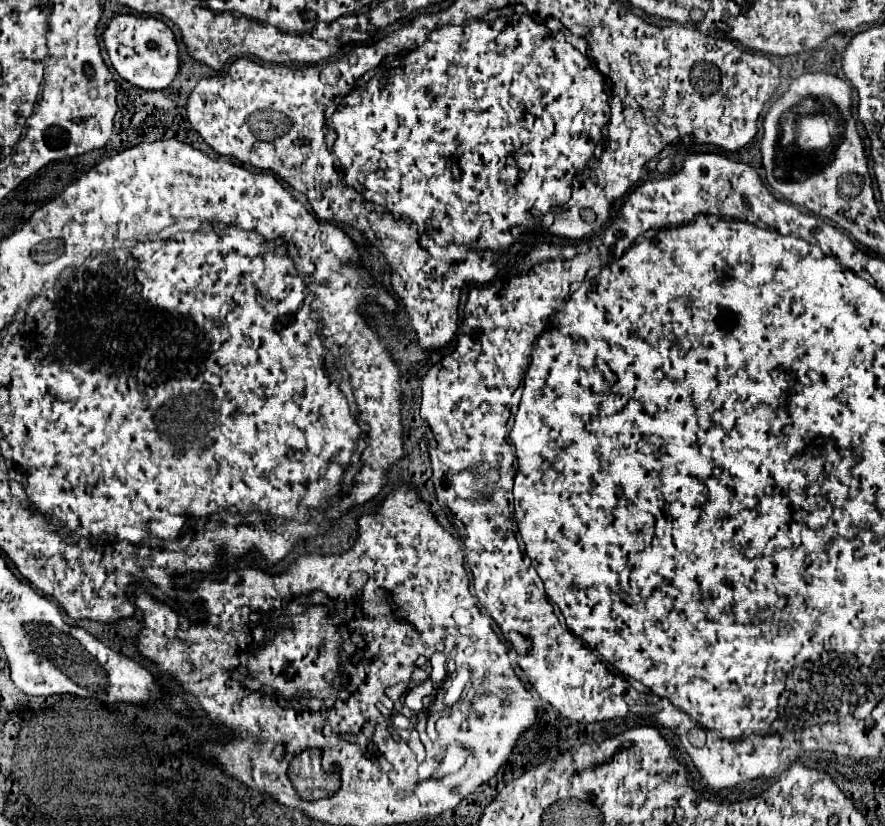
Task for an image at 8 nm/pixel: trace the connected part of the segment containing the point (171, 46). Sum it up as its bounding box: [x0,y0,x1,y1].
[105,14,179,90]

